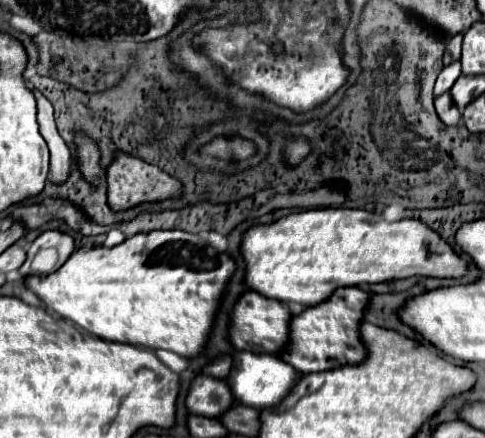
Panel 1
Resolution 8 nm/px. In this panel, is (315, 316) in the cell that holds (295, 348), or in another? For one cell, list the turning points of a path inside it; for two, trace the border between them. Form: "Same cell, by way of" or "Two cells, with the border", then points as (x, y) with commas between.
Same cell, by way of (296, 330)

